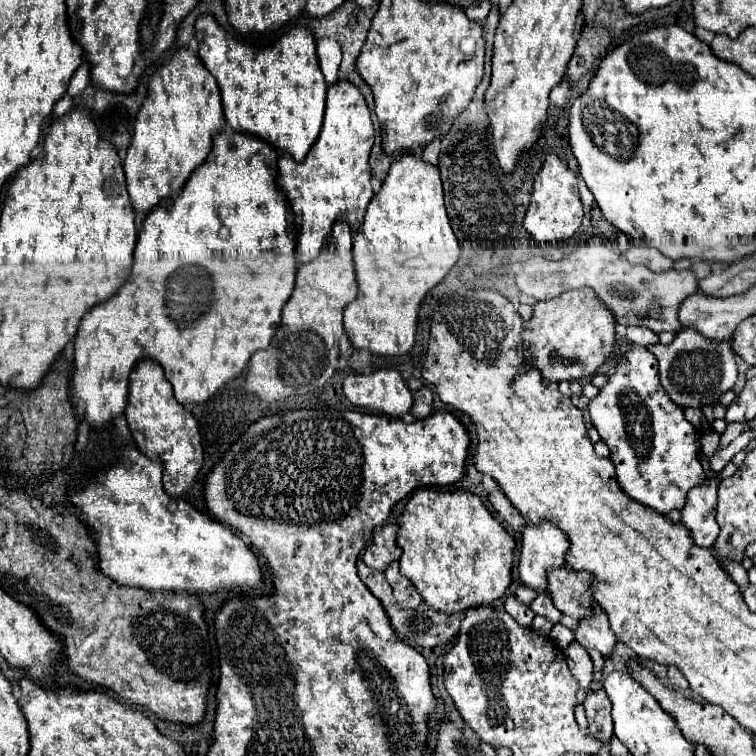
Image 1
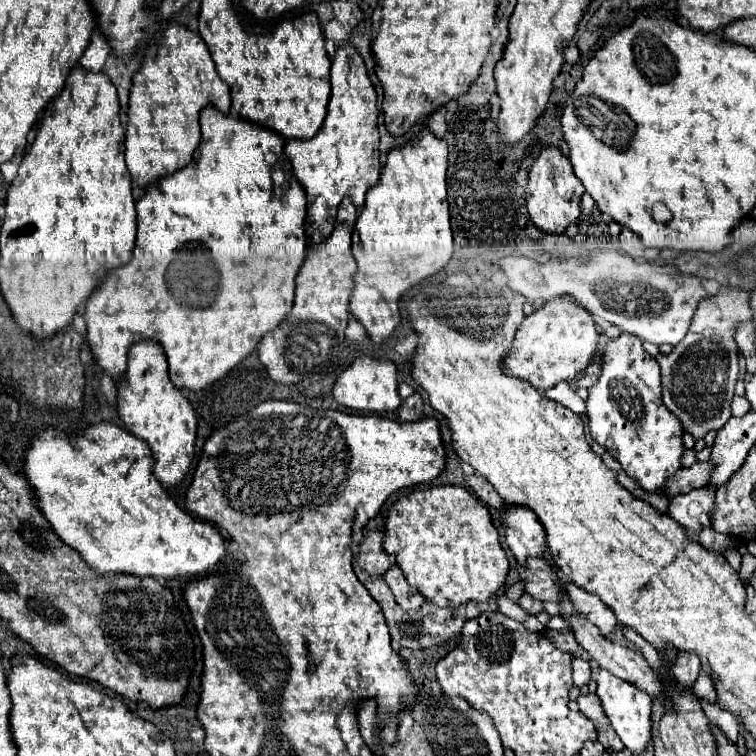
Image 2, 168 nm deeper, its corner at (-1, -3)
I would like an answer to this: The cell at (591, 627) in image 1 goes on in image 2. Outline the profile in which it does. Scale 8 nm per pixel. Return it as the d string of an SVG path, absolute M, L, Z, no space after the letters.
M567 583L567 593L571 597L575 611L581 617L595 623L603 637L607 637L611 631L615 631L615 627L617 627L615 615L611 613L611 609L607 609L607 605L599 597L595 597L595 595L591 595L591 593L587 593L587 591L579 589L577 585L571 585L571 583Z

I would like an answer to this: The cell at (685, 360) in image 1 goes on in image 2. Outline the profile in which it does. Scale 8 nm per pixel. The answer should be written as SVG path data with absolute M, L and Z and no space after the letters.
M721 287L715 295L703 297L685 339L677 343L669 355L655 357L661 365L663 403L681 419L683 429L695 439L705 437L711 429L721 429L731 417L729 405L739 377L735 329L737 323L743 321L743 295L747 295L747 291Z

